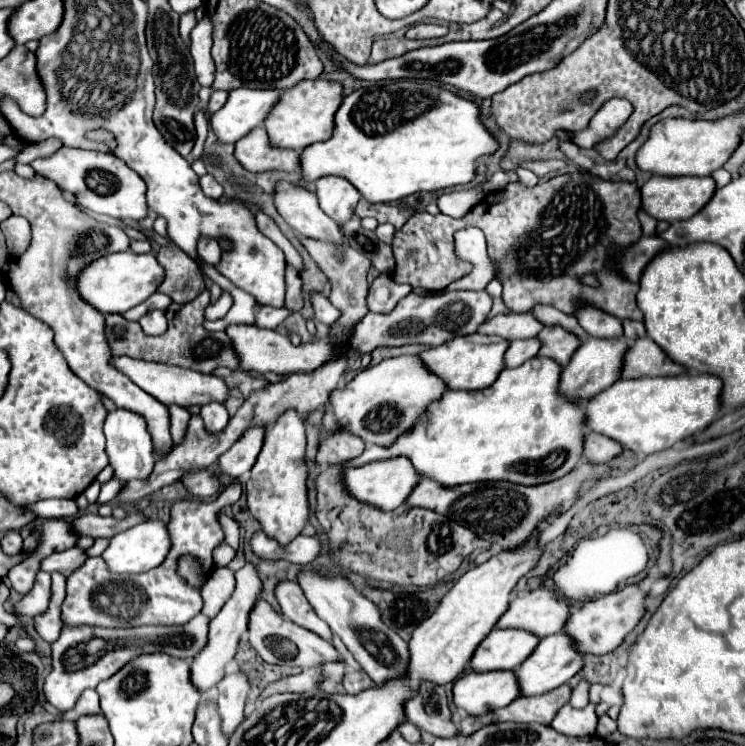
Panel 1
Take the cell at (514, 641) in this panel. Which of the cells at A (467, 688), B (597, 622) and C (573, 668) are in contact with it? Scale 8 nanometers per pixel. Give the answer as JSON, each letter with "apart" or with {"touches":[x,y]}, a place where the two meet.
{"A":{"touches":[493,669]},"B":"apart","C":{"touches":[529,655]}}

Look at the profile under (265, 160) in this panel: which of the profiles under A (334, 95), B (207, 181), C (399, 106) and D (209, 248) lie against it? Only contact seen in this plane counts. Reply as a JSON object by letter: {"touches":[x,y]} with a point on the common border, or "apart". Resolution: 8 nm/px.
{"A":{"touches":[275,145]},"B":"apart","C":{"touches":[299,160]},"D":"apart"}

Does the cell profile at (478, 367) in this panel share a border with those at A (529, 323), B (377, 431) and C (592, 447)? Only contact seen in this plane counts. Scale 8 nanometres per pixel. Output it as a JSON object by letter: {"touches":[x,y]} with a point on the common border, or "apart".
{"A":{"touches":[494,334]},"B":{"touches":[433,371]},"C":"apart"}

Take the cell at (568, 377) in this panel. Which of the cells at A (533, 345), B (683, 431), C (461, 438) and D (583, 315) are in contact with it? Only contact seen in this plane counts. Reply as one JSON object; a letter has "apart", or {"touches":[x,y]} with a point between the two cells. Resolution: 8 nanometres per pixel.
{"A":"apart","B":{"touches":[602,390]},"C":{"touches":[565,395]},"D":{"touches":[605,337]}}

